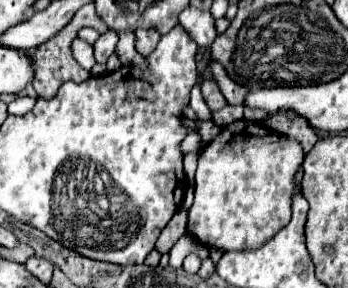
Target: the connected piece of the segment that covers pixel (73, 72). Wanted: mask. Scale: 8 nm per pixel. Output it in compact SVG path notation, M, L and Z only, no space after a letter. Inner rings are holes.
M72 20L68 26L62 28L60 34L56 34L54 38L50 38L48 42L44 42L42 46L34 48L30 54L32 54L32 60L34 60L34 70L36 70L36 76L34 76L34 90L38 92L40 98L52 98L58 88L62 86L62 82L82 82L88 78L88 70L84 70L74 58L72 58L72 50L70 50L70 42L76 38L78 30L82 26L92 26L96 28L98 32L104 32L106 30L106 24L102 20Z

